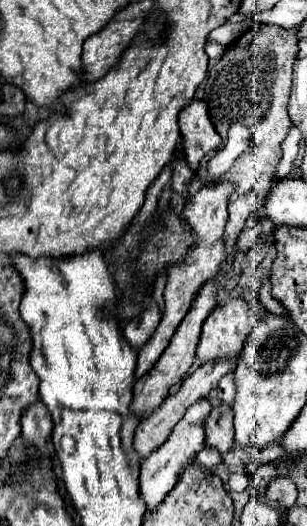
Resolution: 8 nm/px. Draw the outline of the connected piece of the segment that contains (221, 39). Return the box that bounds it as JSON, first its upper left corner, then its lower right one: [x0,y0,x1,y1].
[207,25,241,45]

